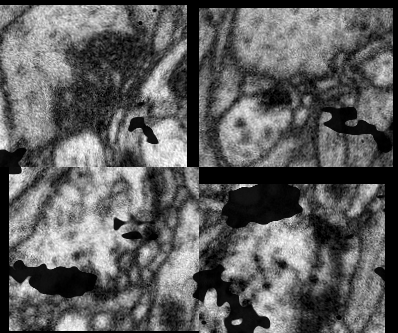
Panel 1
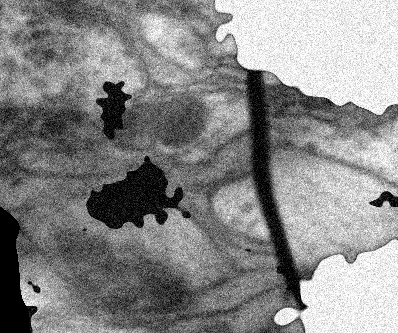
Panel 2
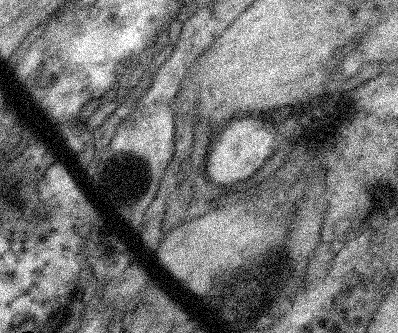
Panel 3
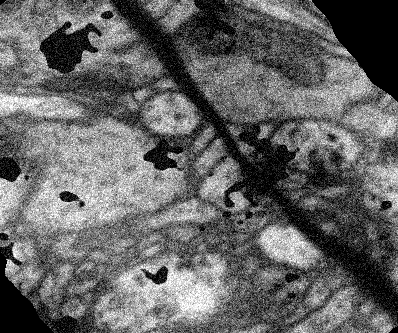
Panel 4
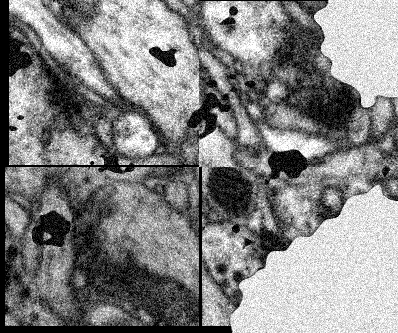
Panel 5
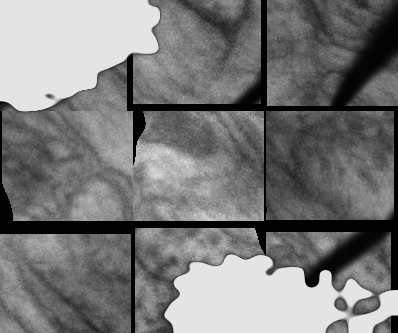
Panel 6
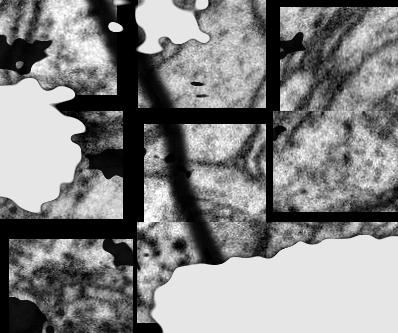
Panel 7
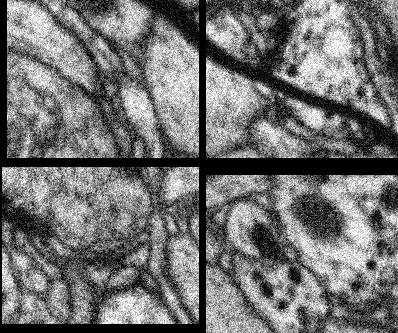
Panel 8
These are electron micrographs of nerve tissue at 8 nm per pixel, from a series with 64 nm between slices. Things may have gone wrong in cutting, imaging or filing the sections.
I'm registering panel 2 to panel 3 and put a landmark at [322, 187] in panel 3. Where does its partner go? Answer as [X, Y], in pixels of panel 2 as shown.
[249, 295]

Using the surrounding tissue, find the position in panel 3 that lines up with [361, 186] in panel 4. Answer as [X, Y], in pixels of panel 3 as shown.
[68, 248]

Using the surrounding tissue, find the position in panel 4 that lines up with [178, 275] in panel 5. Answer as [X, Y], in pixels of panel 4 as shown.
[287, 85]

